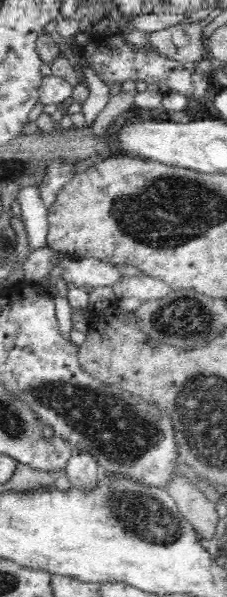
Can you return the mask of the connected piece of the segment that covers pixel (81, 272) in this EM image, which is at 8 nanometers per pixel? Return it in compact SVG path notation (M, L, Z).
M59 253L57 258L61 259L64 268L62 276L76 287L82 288L89 285L92 289L98 286L119 285L125 277L114 264L103 262L96 258L75 259L72 261L69 256Z

